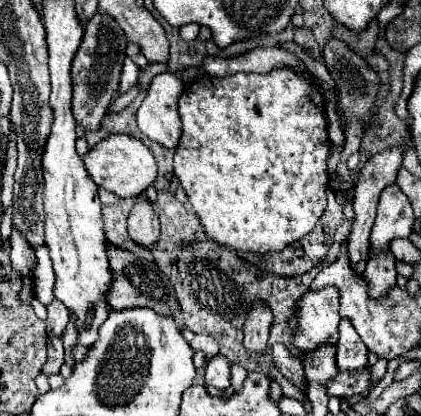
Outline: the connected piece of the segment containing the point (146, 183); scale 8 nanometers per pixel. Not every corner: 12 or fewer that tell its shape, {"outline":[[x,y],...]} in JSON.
{"outline":[[127,134],[101,140],[83,162],[119,198],[153,186],[157,162]]}

